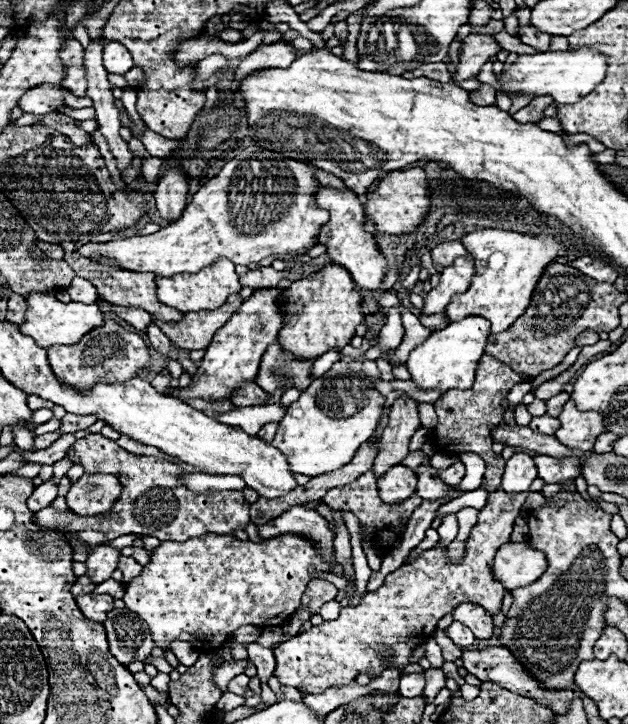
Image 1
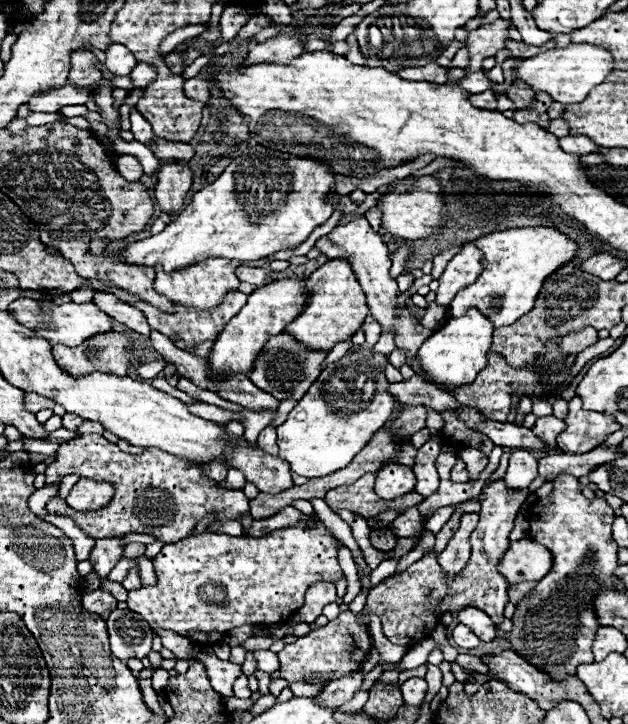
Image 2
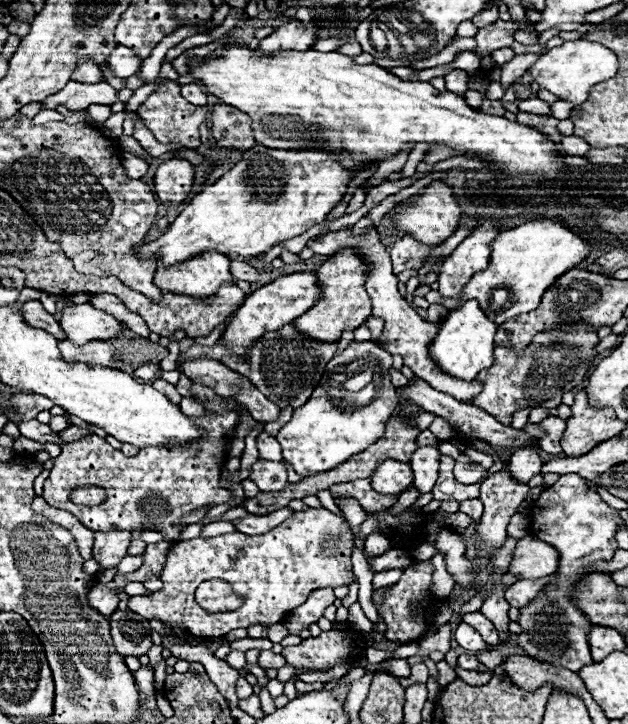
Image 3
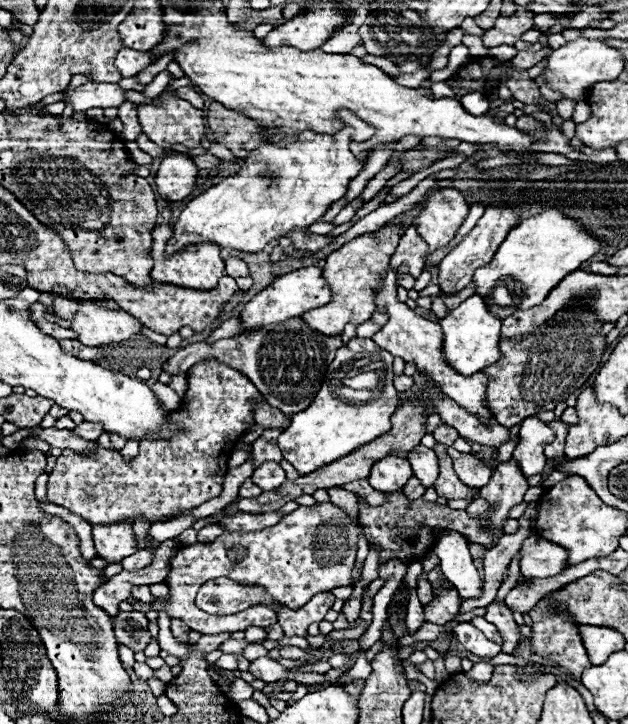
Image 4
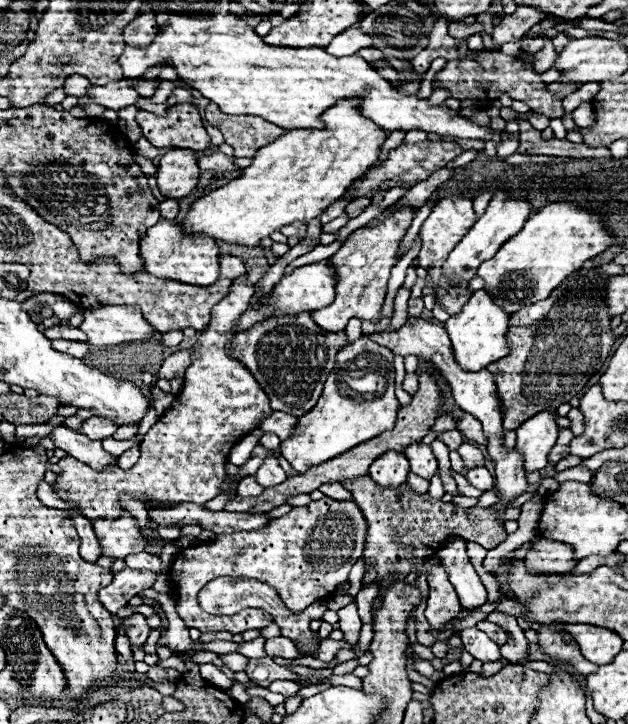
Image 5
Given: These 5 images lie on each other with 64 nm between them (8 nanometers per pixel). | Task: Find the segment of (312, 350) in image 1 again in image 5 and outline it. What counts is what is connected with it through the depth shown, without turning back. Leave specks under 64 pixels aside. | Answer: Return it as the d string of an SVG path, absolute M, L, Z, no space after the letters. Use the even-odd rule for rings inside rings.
M402 208L390 218L384 218L378 226L374 228L358 228L346 242L344 246L330 258L330 266L336 274L336 300L320 310L310 312L312 320L324 328L326 332L340 332L346 328L350 318L358 320L380 320L380 308L384 304L386 296L386 286L390 278L390 270L396 264L398 256L398 246L410 228L410 222L414 218L412 208Z

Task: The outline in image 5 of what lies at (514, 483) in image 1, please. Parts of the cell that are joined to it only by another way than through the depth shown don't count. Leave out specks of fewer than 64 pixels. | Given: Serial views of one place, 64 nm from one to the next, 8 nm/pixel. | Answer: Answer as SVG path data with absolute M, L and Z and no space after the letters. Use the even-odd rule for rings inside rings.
M556 410L538 412L516 430L516 452L524 456L526 472L538 472L548 464L548 452L558 438L558 426L554 422L554 416Z

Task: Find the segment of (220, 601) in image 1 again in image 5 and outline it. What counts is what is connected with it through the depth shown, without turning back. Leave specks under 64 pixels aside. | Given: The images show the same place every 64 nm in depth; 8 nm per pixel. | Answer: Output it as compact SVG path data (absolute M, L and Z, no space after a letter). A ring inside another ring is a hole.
M322 498L308 506L296 506L286 516L274 518L268 526L250 530L220 534L208 544L182 550L172 562L170 574L176 586L176 612L188 628L200 632L230 632L242 634L254 628L266 628L270 614L260 608L242 610L232 616L212 616L198 612L196 596L202 586L218 576L254 578L270 584L284 604L292 612L302 612L320 598L330 598L332 592L348 582L348 572L362 556L366 542L366 520L354 502L338 502Z

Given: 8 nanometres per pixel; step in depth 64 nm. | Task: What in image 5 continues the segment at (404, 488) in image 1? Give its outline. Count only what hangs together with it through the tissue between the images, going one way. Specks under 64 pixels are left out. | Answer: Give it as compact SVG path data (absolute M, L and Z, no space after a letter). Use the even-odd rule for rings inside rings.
M386 452L384 456L376 458L370 466L370 478L382 488L398 488L406 482L410 472L410 464L404 454L400 452Z

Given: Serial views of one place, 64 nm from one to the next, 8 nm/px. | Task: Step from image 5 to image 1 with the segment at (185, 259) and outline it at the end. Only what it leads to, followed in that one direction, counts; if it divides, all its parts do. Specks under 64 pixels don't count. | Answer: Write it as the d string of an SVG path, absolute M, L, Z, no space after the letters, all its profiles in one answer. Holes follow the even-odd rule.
M218 260L210 268L202 268L198 274L176 274L172 278L156 276L158 284L158 300L180 312L198 312L198 310L216 310L220 308L230 294L238 294L242 284L238 282L238 274L234 272L234 264L230 260Z

